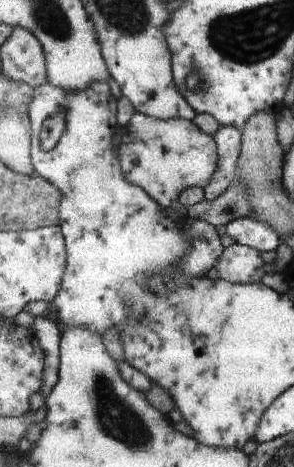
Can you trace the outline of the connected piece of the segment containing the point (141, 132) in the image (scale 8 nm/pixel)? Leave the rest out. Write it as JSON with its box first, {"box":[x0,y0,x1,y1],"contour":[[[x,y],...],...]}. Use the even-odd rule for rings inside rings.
{"box":[117,112,218,207],"contour":[[[136,112],[118,133],[117,154],[122,175],[130,185],[138,185],[144,193],[148,193],[150,199],[156,201],[160,207],[176,206],[184,189],[200,187],[204,190],[214,176],[218,162],[217,146],[213,137],[203,133],[192,120],[160,120]]]}

